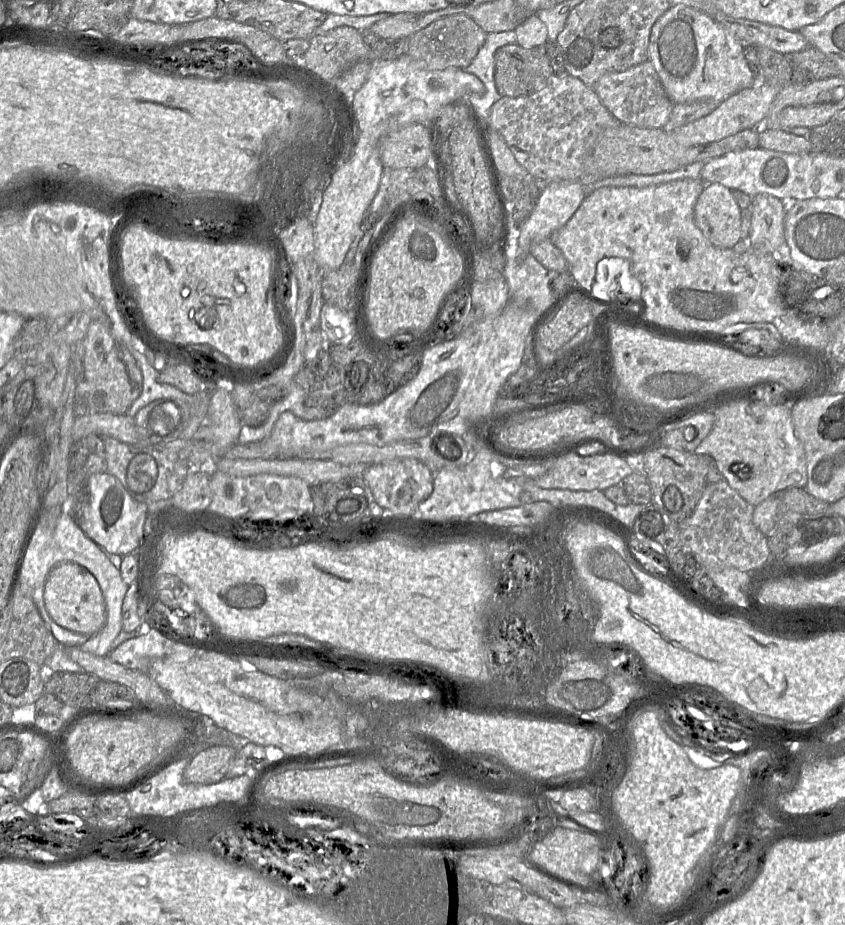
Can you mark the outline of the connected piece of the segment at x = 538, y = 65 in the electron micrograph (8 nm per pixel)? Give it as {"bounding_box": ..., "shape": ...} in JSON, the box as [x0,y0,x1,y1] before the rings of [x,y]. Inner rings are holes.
{"bounding_box":[495,43,552,96],"shape":[[[517,43],[507,44],[495,52],[495,84],[501,96],[527,96],[540,90],[552,75],[545,46],[524,48]]]}

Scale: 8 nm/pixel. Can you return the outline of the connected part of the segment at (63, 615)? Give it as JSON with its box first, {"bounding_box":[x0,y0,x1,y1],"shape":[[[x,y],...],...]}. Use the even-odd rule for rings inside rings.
{"bounding_box":[44,562,106,635],"shape":[[[73,562],[55,565],[47,577],[44,604],[50,617],[61,627],[85,635],[94,635],[106,621],[106,606],[95,577],[84,567]]]}

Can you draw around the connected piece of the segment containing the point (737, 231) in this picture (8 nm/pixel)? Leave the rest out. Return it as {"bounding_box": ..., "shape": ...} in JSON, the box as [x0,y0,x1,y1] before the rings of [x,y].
{"bounding_box":[694,183,743,248],"shape":[[[705,183],[694,218],[705,237],[716,247],[733,248],[743,239],[742,210],[733,191],[719,183]]]}

